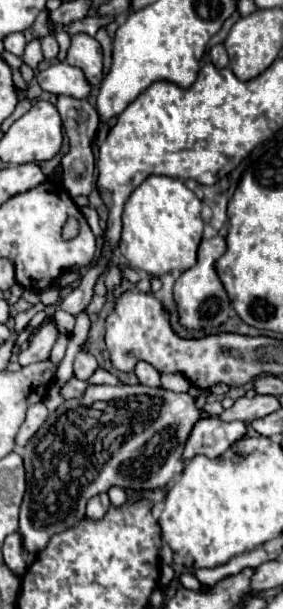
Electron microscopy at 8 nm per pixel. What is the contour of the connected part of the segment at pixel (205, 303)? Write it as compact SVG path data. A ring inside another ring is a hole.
M216 235L210 239L202 239L200 247L198 247L198 261L194 267L190 267L188 271L184 271L180 275L180 279L174 285L174 299L178 303L178 311L180 311L180 323L184 327L190 329L210 329L210 327L218 327L220 323L224 323L230 315L230 299L228 293L216 273L216 261L224 255L226 251L226 239Z

